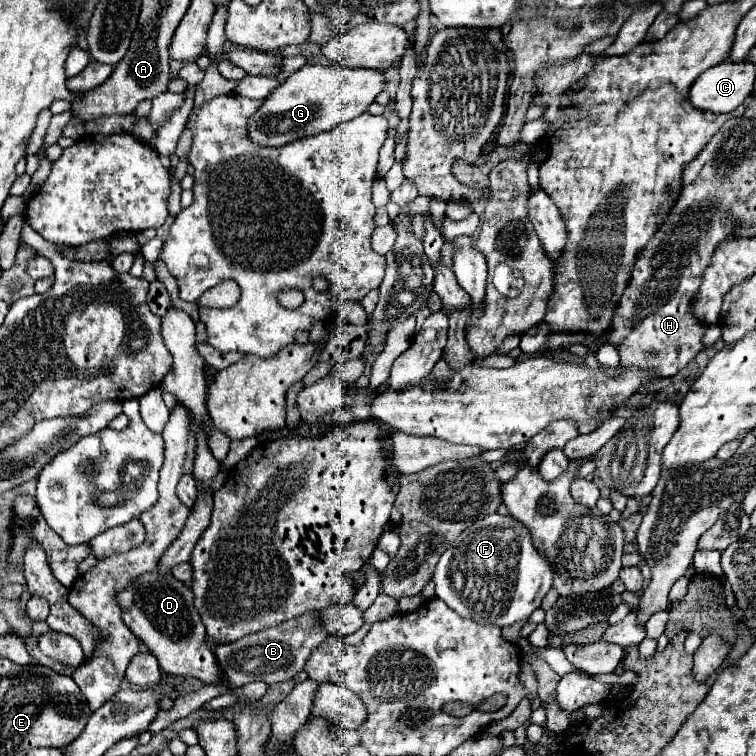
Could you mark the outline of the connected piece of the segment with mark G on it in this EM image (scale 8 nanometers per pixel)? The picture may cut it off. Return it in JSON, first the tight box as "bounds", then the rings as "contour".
{"bounds":[248,65,384,147],"contour":[[[304,65],[264,99],[264,105],[248,123],[248,135],[258,145],[280,147],[300,137],[328,131],[342,121],[362,115],[384,89],[384,83],[384,71],[340,65]]]}

